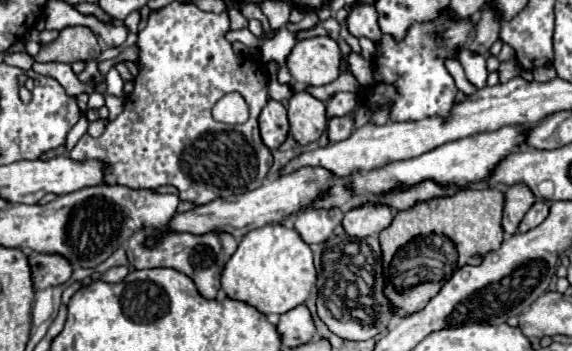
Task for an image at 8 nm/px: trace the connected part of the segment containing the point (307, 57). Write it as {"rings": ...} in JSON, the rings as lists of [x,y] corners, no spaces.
{"rings":[[[328,36],[300,40],[288,56],[288,68],[294,82],[306,86],[324,86],[340,76],[342,52]]]}

